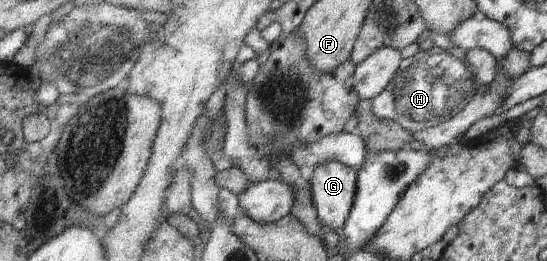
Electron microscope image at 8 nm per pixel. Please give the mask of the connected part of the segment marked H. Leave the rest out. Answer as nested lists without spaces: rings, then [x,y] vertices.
[[[452,47],[448,51],[434,50],[430,53],[418,51],[413,56],[400,60],[400,64],[410,64],[405,75],[393,76],[386,88],[370,101],[370,110],[380,120],[397,122],[410,132],[422,130],[428,123],[442,116],[445,109],[457,112],[477,95],[480,84],[467,68],[463,49]]]

